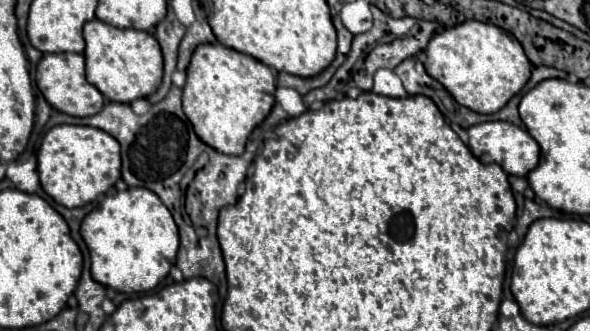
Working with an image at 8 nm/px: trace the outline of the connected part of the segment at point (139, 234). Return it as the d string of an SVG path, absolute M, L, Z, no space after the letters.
M143 187L107 193L83 219L81 237L91 255L91 277L121 293L149 293L169 273L179 249L179 233L169 209Z

